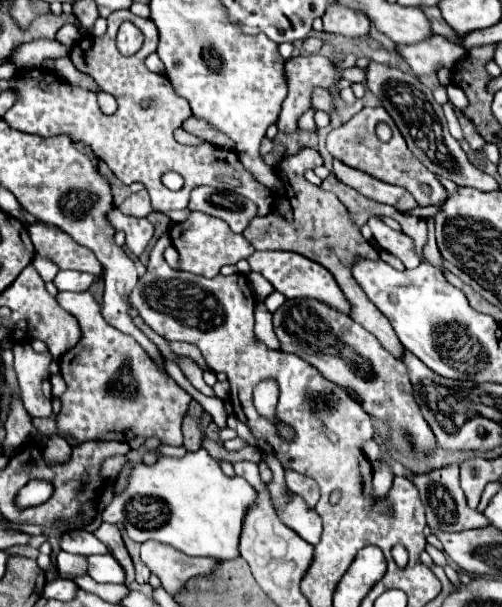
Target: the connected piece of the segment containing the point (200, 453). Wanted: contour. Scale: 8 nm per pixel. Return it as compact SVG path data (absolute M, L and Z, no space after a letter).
M202 447L194 453L184 455L182 459L160 457L154 465L136 463L130 471L126 491L114 497L112 505L104 509L102 519L106 523L122 523L130 539L138 543L154 539L160 543L168 543L186 555L204 555L204 557L214 557L218 561L228 561L240 557L238 545L240 545L244 517L250 511L250 507L256 503L256 499L258 499L258 491L248 481L244 481L242 477L224 475L218 463Z

